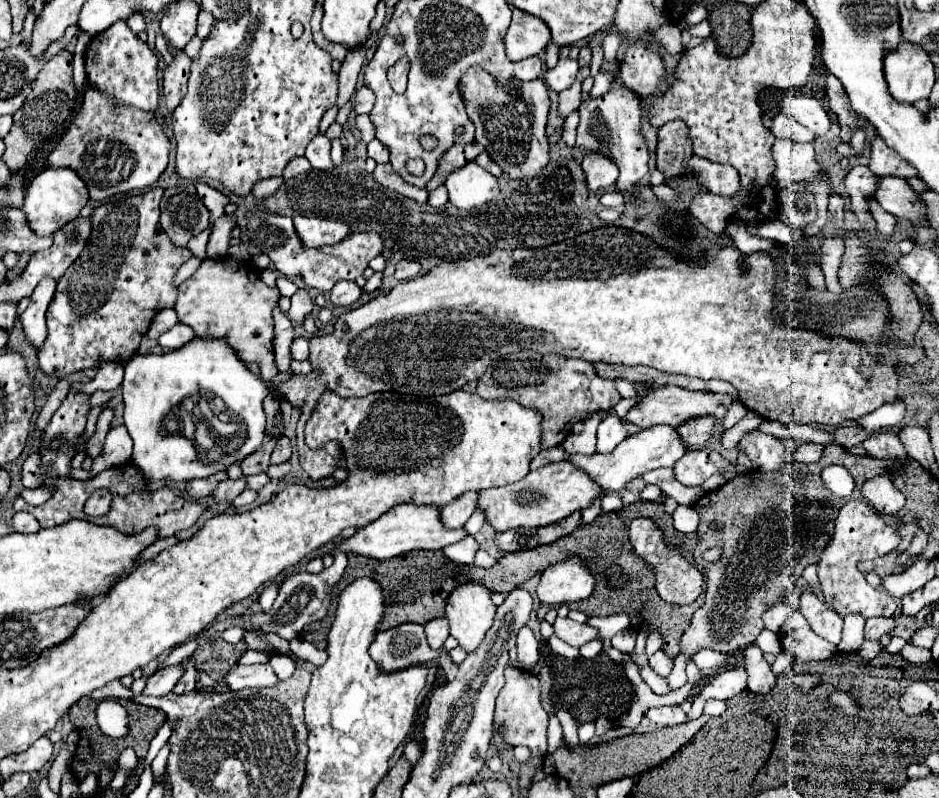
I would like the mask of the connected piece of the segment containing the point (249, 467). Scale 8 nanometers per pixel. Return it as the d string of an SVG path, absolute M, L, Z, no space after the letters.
M279 419L279 425L277 425L275 435L271 435L271 439L265 445L261 445L255 453L251 453L247 459L241 461L241 467L243 467L243 473L245 475L257 475L257 473L267 471L271 453L273 453L275 445L277 445L277 439L281 437L281 431L283 431L283 419Z

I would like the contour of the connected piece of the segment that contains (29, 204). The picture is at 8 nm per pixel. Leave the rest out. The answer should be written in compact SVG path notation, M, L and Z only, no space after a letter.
M47 167L31 181L27 195L25 195L23 211L27 215L31 229L37 235L53 235L63 225L73 221L79 215L81 207L87 205L87 201L89 201L87 187L85 187L83 179L73 169L51 169L51 167Z

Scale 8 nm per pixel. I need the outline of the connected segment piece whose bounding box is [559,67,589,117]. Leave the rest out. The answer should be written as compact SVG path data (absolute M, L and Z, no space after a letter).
M581 67L573 85L567 87L563 93L559 93L559 113L563 117L569 117L581 105L581 83L585 77L589 77L589 67Z

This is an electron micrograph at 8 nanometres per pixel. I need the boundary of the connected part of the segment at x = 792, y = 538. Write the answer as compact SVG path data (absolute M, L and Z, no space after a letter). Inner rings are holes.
M833 443L827 445L821 459L813 463L815 481L805 483L795 491L795 497L789 495L787 499L773 491L775 473L747 471L693 503L693 509L701 517L697 527L697 535L701 537L695 545L695 557L699 557L699 567L705 571L707 599L693 613L691 625L681 639L681 651L691 657L703 647L721 647L723 653L735 653L739 647L745 649L765 627L761 615L775 601L785 597L787 587L797 583L807 565L819 563L819 557L831 539L835 517L847 501L831 495L823 485L821 471L829 465L845 467L855 483L865 483L883 467L875 457L853 455L845 447ZM709 521L719 521L723 533L711 531ZM715 545L723 547L723 557L717 563L703 561L701 553Z

